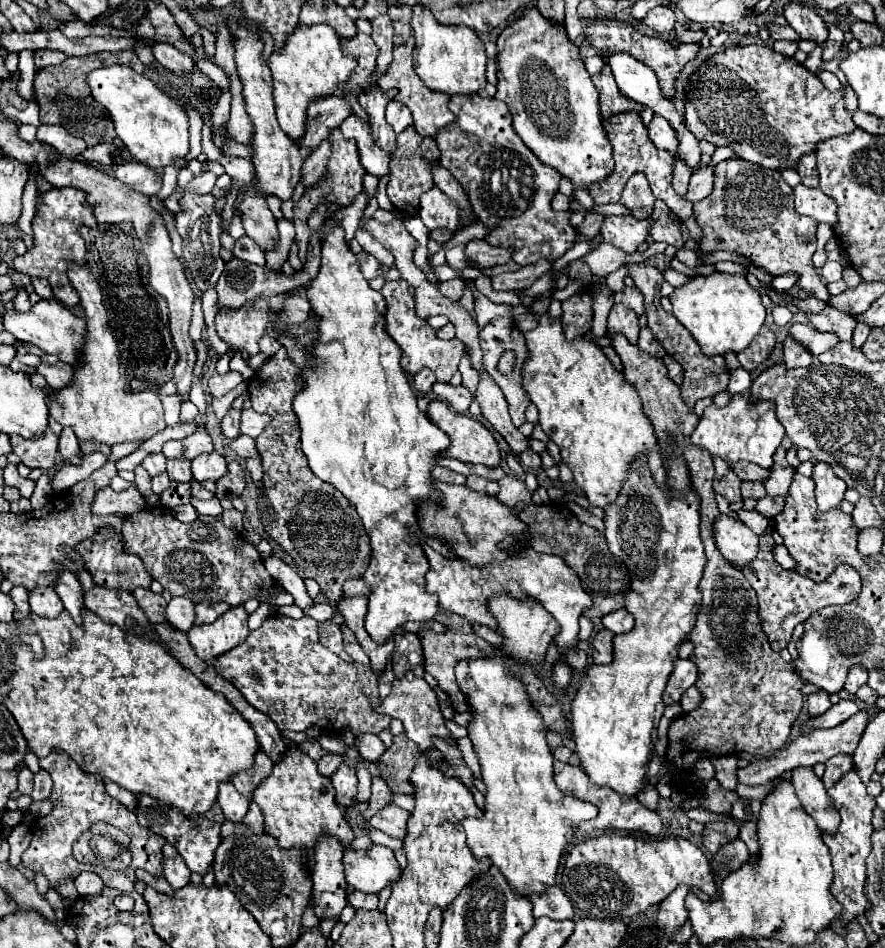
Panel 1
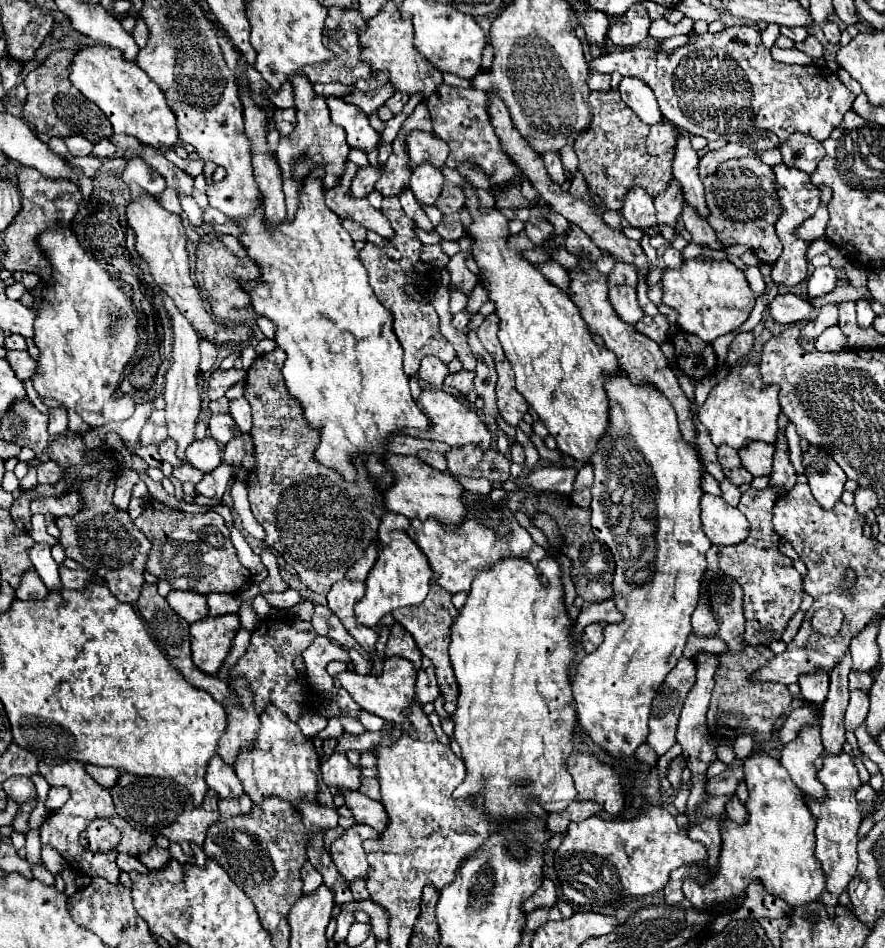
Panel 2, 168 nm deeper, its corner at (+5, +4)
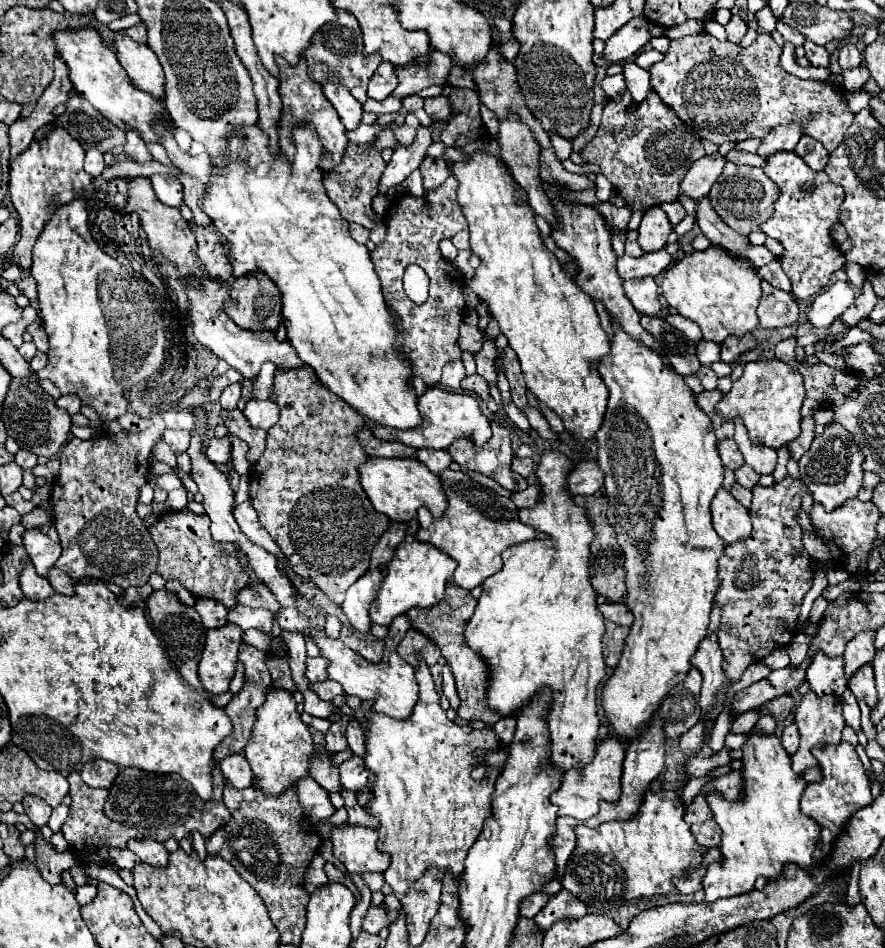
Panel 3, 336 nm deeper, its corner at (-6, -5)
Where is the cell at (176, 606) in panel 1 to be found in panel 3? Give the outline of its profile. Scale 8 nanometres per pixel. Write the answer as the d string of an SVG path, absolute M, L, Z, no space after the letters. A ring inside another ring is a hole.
M198 598L194 608L200 614L204 628L208 628L208 630L228 624L228 608L220 606L220 602L216 602L212 598Z

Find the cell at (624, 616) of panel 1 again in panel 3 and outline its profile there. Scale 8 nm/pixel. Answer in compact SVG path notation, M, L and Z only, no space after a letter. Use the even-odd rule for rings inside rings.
M604 602L600 606L600 612L604 614L606 620L612 620L620 626L632 626L632 622L634 622L634 616L624 602Z

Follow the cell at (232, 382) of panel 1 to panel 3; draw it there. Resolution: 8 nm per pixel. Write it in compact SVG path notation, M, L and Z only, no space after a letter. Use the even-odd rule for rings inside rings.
M240 382L228 386L228 388L222 392L222 398L220 398L222 408L236 408L236 404L238 404L238 400L240 400L240 390L242 390L242 384L240 384Z

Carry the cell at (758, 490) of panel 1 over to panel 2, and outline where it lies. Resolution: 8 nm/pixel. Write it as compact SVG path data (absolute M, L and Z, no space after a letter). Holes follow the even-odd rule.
M745 467L729 469L729 471L725 471L725 477L727 477L733 485L743 485L743 483L751 483L751 481L753 481L753 475L751 475Z

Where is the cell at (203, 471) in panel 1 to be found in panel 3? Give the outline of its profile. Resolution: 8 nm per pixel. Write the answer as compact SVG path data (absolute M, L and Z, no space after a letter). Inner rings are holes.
M230 436L224 438L210 438L210 442L206 444L206 454L214 464L228 464L230 460L230 450L232 450L232 442Z

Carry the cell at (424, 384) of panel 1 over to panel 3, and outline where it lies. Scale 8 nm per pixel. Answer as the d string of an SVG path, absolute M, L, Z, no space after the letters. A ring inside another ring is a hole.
M456 360L456 362L448 362L448 364L444 366L444 374L442 374L440 384L442 384L444 388L458 390L458 388L460 388L460 382L462 382L464 376L466 376L466 374L464 374L464 366L462 366L460 360Z

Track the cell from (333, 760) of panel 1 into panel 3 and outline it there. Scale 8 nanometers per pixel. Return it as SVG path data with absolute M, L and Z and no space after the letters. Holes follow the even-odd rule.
M346 716L334 720L334 722L330 724L328 732L324 734L324 736L326 736L326 748L328 748L330 752L334 752L334 754L348 748L348 742L346 742L346 720L348 720Z

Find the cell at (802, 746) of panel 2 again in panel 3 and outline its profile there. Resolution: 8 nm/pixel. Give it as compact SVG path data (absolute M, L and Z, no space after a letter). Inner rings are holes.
M812 690L800 698L794 710L794 724L800 730L800 748L792 756L792 770L802 772L818 766L812 756L816 744L838 744L840 732L846 726L840 698L816 698Z

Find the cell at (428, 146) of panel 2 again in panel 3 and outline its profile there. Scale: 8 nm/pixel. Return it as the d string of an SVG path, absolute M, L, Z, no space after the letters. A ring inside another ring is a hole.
M400 124L400 126L396 128L394 136L396 136L396 140L398 140L400 146L408 146L408 144L412 144L412 140L414 140L414 136L416 136L416 130L410 128L408 124Z

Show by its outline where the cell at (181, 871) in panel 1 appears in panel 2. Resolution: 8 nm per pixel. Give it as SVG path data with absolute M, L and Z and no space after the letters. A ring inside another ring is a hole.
M153 847L147 855L141 855L139 859L141 859L141 863L145 863L149 869L161 871L161 869L167 869L167 865L169 865L169 861L171 861L171 855L169 855L167 849Z

